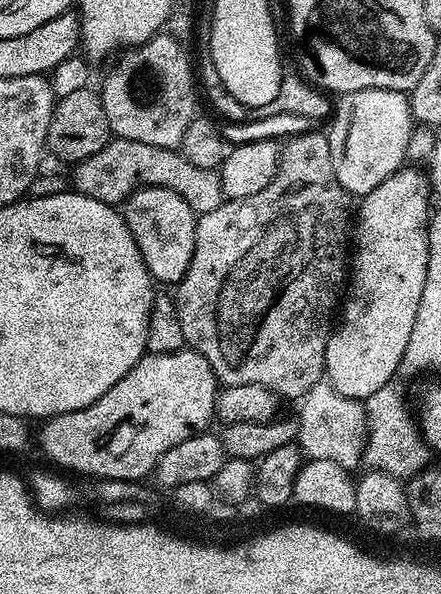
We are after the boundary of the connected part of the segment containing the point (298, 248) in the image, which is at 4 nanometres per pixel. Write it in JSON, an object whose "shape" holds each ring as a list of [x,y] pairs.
{"shape":[[[320,131],[320,133],[299,133],[288,145],[282,146],[277,175],[267,187],[257,191],[257,195],[249,195],[245,199],[236,201],[227,199],[213,211],[198,214],[195,223],[193,259],[189,263],[189,271],[185,271],[183,278],[178,281],[173,296],[177,307],[177,319],[181,319],[184,342],[190,348],[196,349],[207,360],[209,367],[213,367],[215,379],[220,386],[260,384],[261,387],[271,389],[280,398],[302,399],[309,391],[309,387],[324,380],[327,368],[325,359],[327,341],[333,332],[333,318],[336,316],[337,306],[341,301],[341,290],[349,273],[349,234],[353,229],[353,201],[352,205],[351,201],[352,198],[345,191],[345,187],[337,183],[337,171],[333,171],[327,134]]]}

